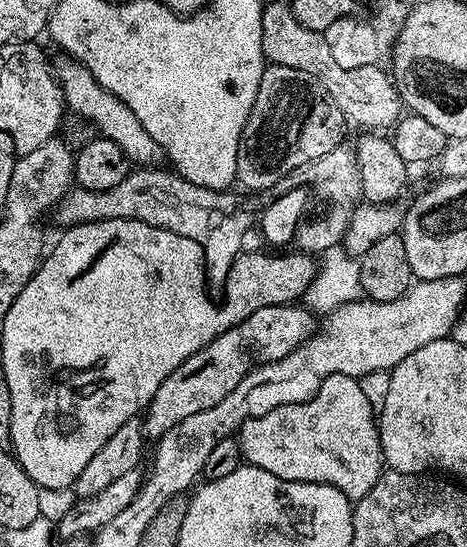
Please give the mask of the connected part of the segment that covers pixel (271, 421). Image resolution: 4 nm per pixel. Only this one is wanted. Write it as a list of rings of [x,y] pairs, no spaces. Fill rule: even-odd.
[[[339,373],[338,375],[330,375],[329,377],[325,377],[323,378],[323,380],[321,380],[318,391],[311,397],[310,400],[303,401],[302,403],[294,403],[293,405],[283,405],[282,407],[278,407],[277,409],[266,411],[266,415],[251,417],[251,419],[244,422],[244,424],[241,425],[238,430],[238,440],[240,442],[240,451],[243,460],[247,462],[247,464],[258,467],[262,471],[270,471],[270,475],[278,475],[278,479],[286,479],[287,481],[313,481],[314,483],[318,483],[319,485],[333,485],[334,487],[338,487],[338,491],[342,491],[349,499],[359,499],[365,497],[365,495],[370,491],[370,487],[374,487],[374,483],[378,483],[378,479],[380,478],[380,474],[382,472],[382,454],[380,451],[380,430],[378,428],[378,417],[377,414],[374,412],[374,405],[372,409],[372,401],[370,398],[368,398],[367,391],[364,390],[363,387],[360,385],[363,384],[361,384],[361,382],[357,380],[357,378],[351,377],[350,375],[342,375],[341,373]]]

